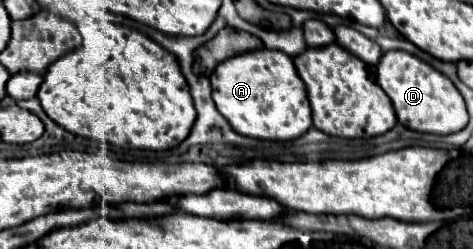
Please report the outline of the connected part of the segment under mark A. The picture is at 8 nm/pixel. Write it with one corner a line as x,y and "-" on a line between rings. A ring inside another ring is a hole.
255,50
233,56
211,74
213,102
231,128
243,136
261,140
293,140
311,128
311,106
291,64
291,56
279,50

